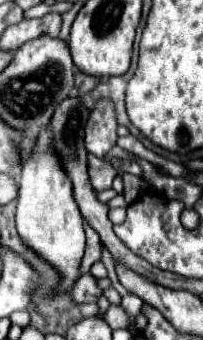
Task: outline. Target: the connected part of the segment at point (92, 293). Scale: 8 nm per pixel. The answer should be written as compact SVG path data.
M82 274L76 280L76 284L74 284L72 292L70 292L70 298L76 304L84 304L84 302L96 302L100 294L102 294L102 290L98 288L96 278L92 274Z

